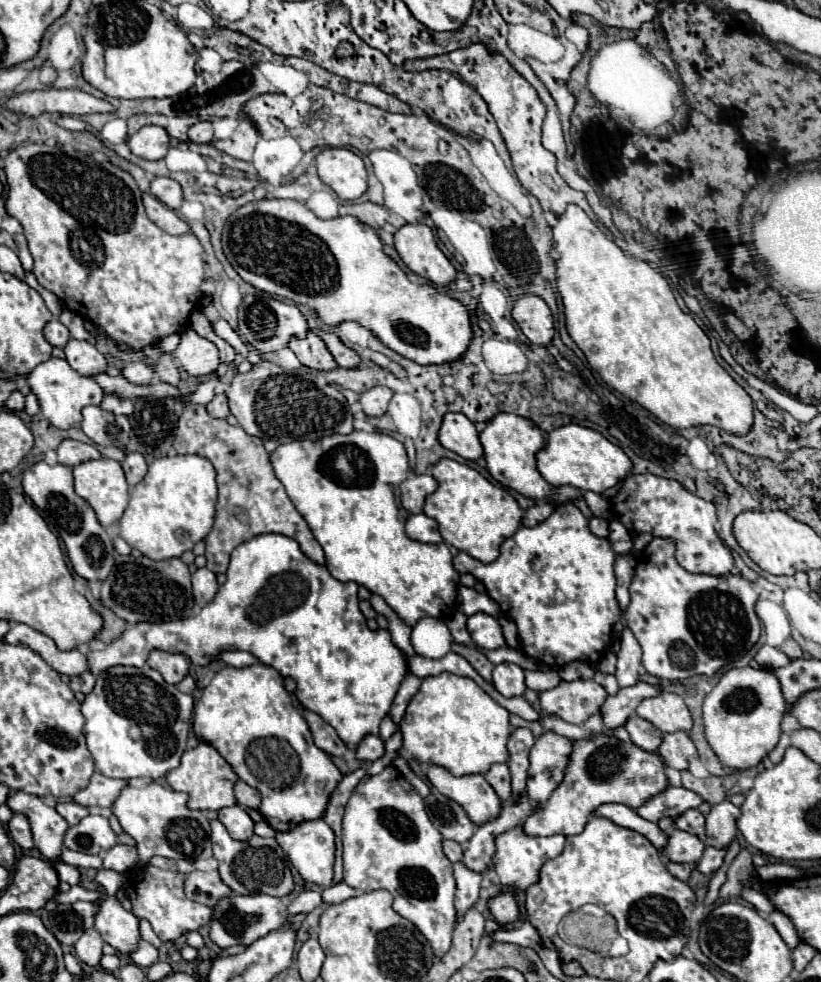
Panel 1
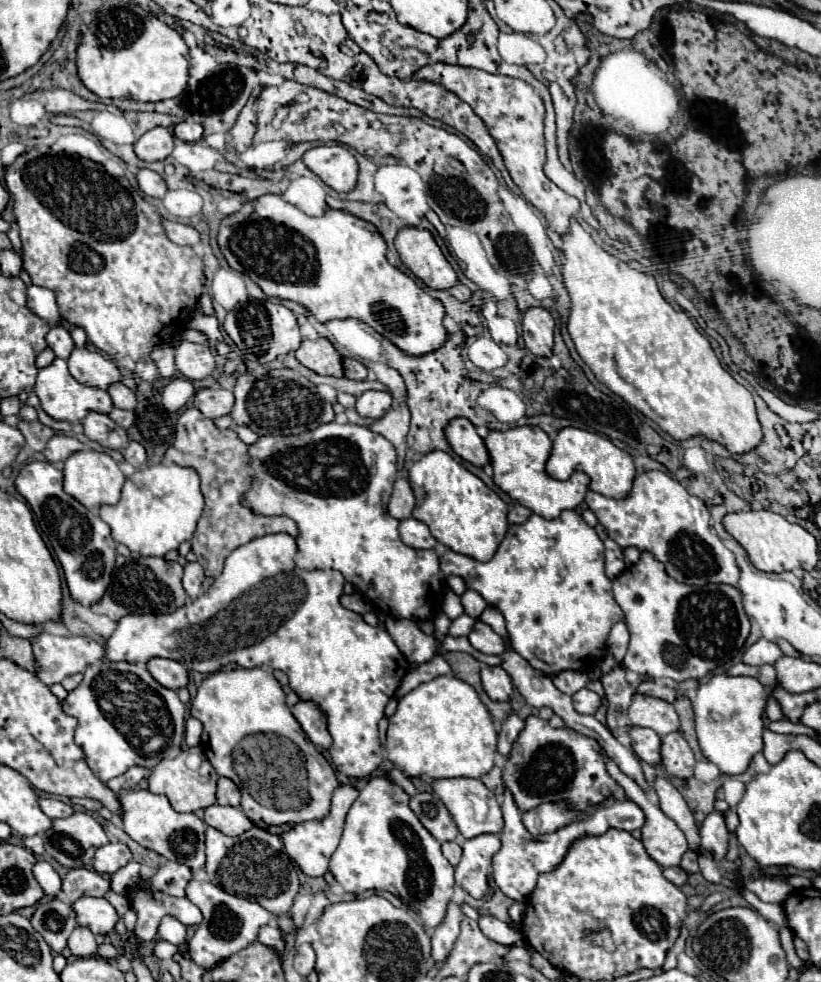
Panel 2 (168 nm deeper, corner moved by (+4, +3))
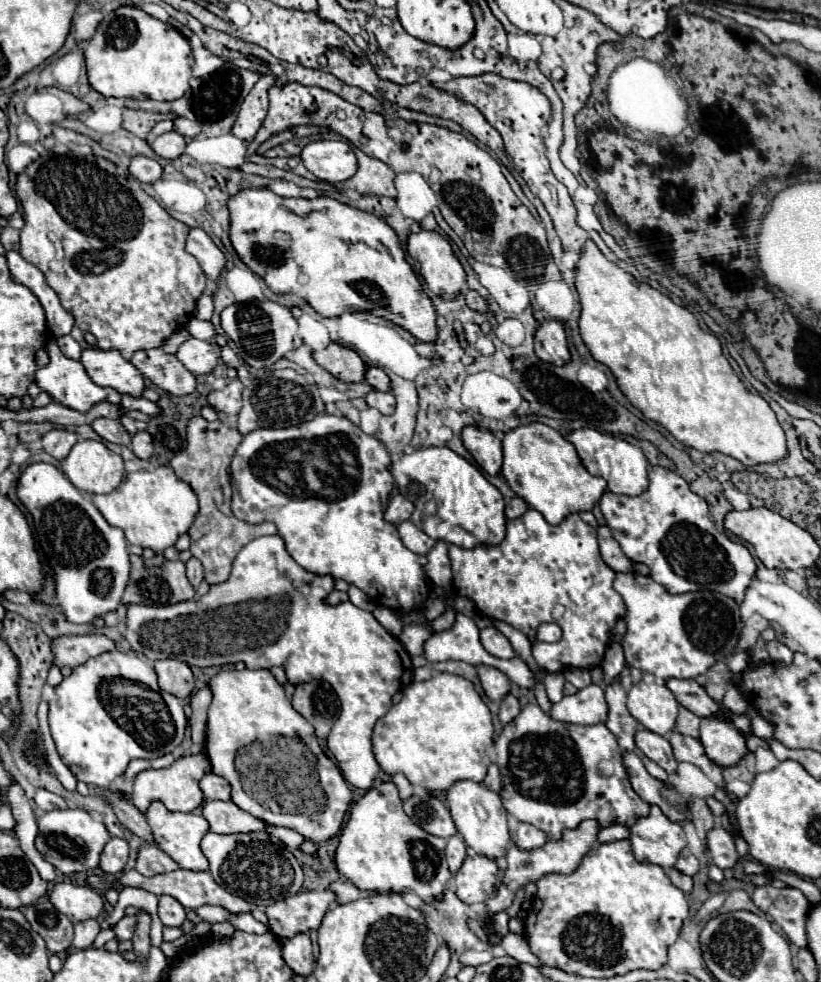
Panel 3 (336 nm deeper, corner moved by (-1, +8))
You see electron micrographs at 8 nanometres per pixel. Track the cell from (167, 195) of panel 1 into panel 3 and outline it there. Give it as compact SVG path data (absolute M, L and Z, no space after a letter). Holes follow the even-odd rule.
M135 155L131 159L131 163L129 163L129 173L137 181L151 185L163 175L163 169L161 169L161 165L155 159L149 159L149 157L143 157L143 155Z

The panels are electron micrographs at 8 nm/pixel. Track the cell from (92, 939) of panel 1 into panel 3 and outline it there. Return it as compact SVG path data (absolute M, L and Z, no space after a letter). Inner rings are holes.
M95 919L75 923L73 947L75 947L75 949L87 949L87 947L91 947L91 943L95 941L95 937L97 937L99 931L101 931L101 927L99 927L99 923L97 923Z

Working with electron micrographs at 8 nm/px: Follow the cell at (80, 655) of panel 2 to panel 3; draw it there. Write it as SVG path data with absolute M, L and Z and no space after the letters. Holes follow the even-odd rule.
M91 633L91 635L63 635L53 639L53 653L57 667L77 667L83 661L115 651L115 641L105 635Z

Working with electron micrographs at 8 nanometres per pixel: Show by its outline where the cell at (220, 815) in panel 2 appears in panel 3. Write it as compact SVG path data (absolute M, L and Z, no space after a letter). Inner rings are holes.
M205 801L203 817L207 819L209 829L219 835L251 833L265 829L265 823L261 819L239 809L233 801Z

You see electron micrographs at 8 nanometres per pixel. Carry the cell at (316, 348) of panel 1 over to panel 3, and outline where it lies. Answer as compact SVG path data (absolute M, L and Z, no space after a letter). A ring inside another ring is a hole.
M331 343L327 349L315 351L313 359L343 383L363 383L365 379L367 365L353 349L347 349L343 345Z

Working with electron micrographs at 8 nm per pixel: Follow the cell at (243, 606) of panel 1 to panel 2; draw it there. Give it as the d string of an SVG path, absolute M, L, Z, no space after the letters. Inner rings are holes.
M268 534L268 536L260 536L260 538L250 540L248 544L232 550L230 556L226 558L226 566L224 566L222 574L214 580L214 584L210 586L210 590L206 594L202 594L200 598L196 598L192 604L182 606L182 608L178 608L172 614L128 614L128 616L124 616L118 622L118 628L114 630L114 634L106 640L106 648L104 648L106 656L104 656L104 660L114 660L114 662L118 662L118 660L124 660L124 662L148 662L150 658L160 656L160 658L178 660L186 668L198 670L198 672L204 672L204 674L214 672L214 670L226 666L228 662L236 662L236 664L240 664L244 668L262 666L262 668L270 668L270 670L282 670L290 678L290 688L300 696L300 700L314 702L322 710L322 714L326 714L328 730L330 730L332 740L334 740L328 752L330 752L330 758L336 764L336 768L342 774L350 776L350 778L364 778L364 776L372 774L382 764L382 748L380 748L380 738L378 738L378 722L384 716L386 702L394 696L394 692L400 686L402 678L408 674L408 660L404 656L400 656L398 646L394 644L394 640L390 638L390 634L388 634L388 630L384 626L370 626L370 624L366 624L362 620L360 614L356 614L352 610L346 610L340 604L340 598L344 594L344 582L346 582L340 572L334 572L334 570L316 570L316 572L300 570L296 566L296 552L298 552L296 540L290 534Z

